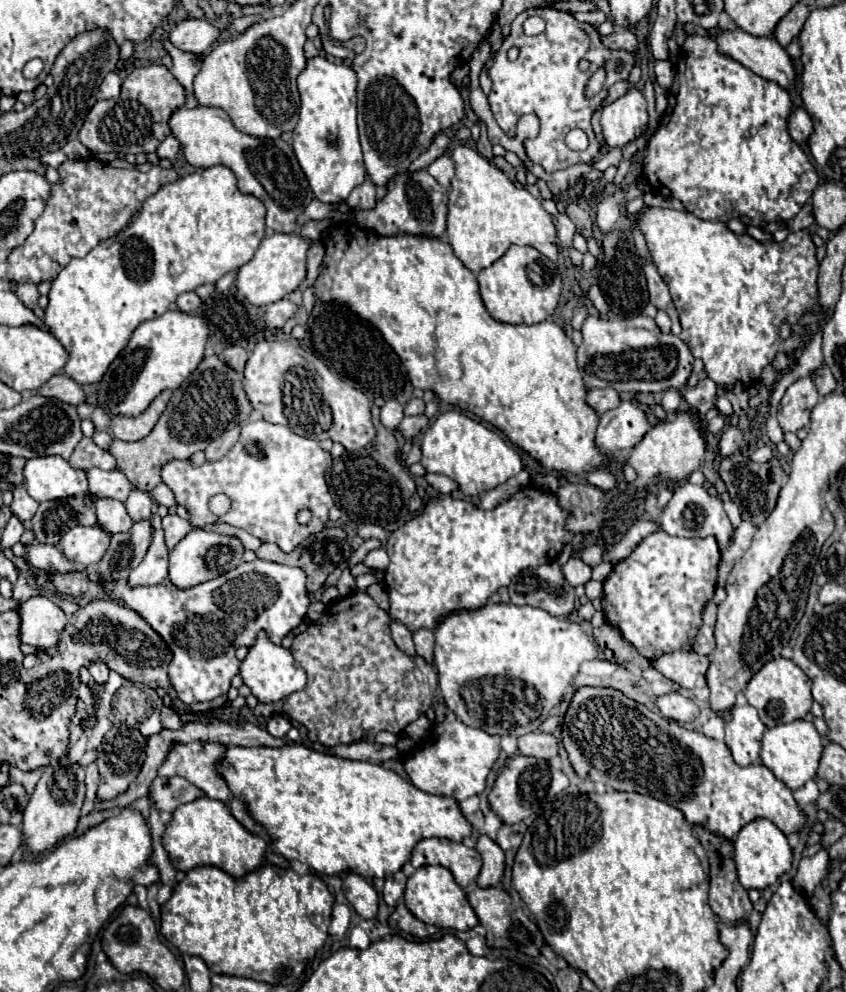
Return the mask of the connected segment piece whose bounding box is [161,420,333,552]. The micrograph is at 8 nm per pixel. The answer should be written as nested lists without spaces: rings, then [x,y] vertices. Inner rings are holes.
[[[255,420],[241,428],[241,438],[223,460],[205,462],[197,468],[191,466],[189,460],[173,460],[163,466],[161,478],[173,490],[177,504],[187,508],[193,528],[223,522],[243,528],[263,542],[273,542],[283,552],[293,552],[311,534],[325,528],[329,508],[333,506],[325,482],[329,464],[331,456],[317,440],[297,436],[287,426]],[[219,492],[231,498],[231,508],[223,518],[213,516],[207,508],[209,498]],[[303,508],[309,508],[313,514],[307,524],[297,522],[297,514]]]

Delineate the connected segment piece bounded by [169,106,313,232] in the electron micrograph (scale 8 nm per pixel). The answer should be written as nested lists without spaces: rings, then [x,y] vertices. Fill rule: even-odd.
[[[179,108],[173,112],[171,120],[173,136],[181,142],[183,154],[191,166],[211,168],[227,166],[237,176],[237,186],[243,194],[259,198],[267,208],[267,228],[273,232],[295,232],[297,218],[303,214],[307,204],[313,200],[311,186],[299,168],[299,162],[293,154],[293,148],[281,138],[261,140],[239,132],[231,118],[219,108]]]

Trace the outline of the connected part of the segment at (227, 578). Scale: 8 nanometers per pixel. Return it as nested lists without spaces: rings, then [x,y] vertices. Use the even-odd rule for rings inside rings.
[[[265,560],[243,562],[221,576],[187,590],[177,588],[169,580],[135,588],[117,580],[97,580],[97,584],[109,600],[123,602],[163,636],[173,654],[167,670],[169,682],[175,688],[177,698],[185,704],[209,702],[227,694],[233,676],[239,674],[241,662],[235,658],[237,648],[255,644],[261,630],[265,630],[269,640],[279,646],[281,640],[301,624],[311,604],[305,590],[305,572],[301,568]]]

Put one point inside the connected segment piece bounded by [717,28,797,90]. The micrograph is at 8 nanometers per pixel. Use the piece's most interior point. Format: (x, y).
(766, 57)

